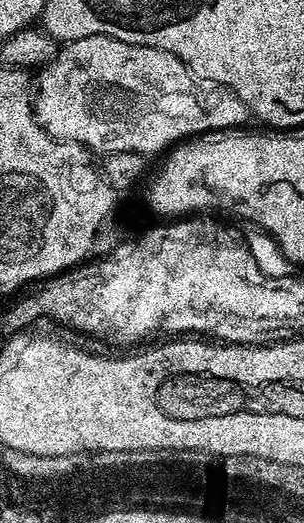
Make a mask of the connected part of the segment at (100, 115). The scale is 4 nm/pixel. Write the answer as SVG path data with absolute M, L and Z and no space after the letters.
M104 35L81 37L62 44L53 61L38 68L33 102L37 121L53 138L60 139L62 143L79 143L92 153L137 153L152 157L158 151L166 152L180 141L204 133L242 128L239 126L249 119L246 105L228 87L196 79L187 64L173 57L173 53L117 41L117 37Z

